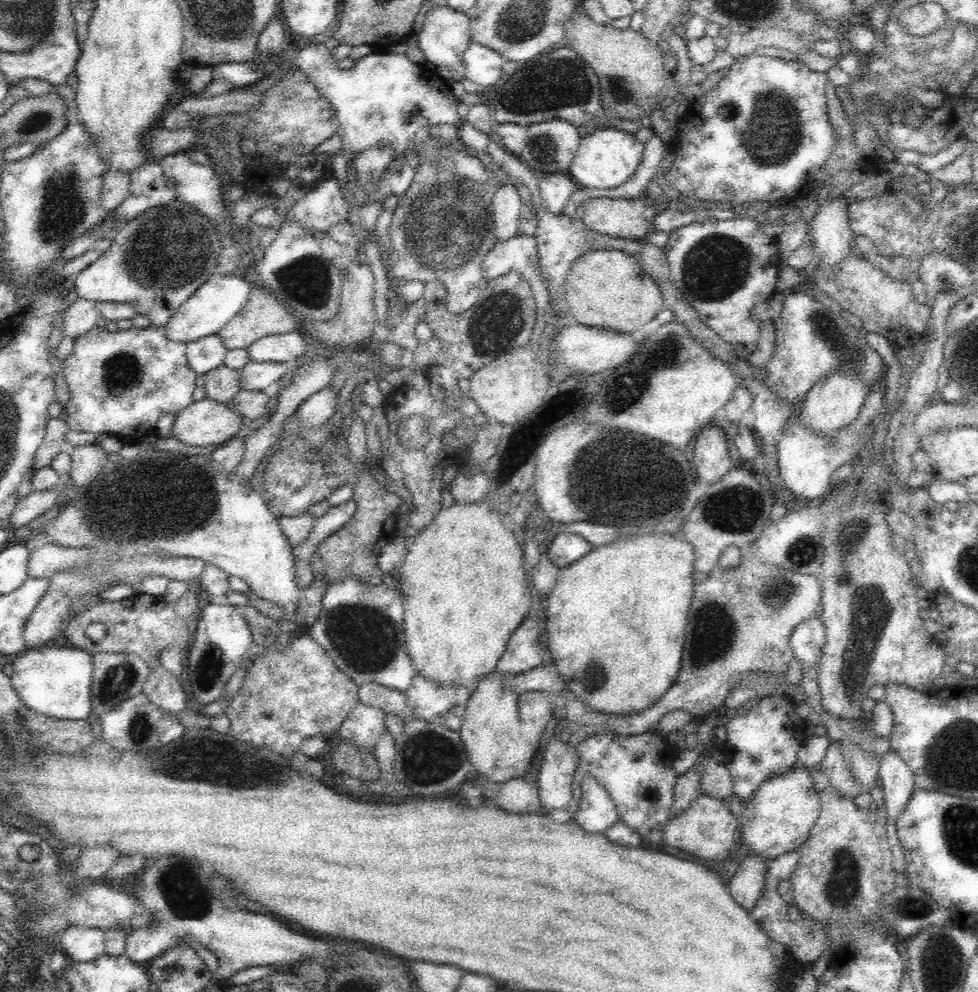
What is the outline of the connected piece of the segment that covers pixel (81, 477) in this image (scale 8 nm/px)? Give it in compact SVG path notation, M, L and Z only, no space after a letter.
M84 444L68 448L71 455L71 472L66 478L72 488L86 488L90 480L100 476L101 470L106 466L109 457L98 444Z

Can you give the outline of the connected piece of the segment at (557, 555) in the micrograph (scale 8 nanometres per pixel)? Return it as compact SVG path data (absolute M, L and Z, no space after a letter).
M559 530L560 536L554 536L552 542L544 544L549 559L559 567L576 562L584 554L588 554L593 546L580 535L566 534L566 530Z

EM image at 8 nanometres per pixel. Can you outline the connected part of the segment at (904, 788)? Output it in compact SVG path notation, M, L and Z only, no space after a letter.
M890 749L880 757L878 777L882 781L880 788L884 792L887 818L894 822L910 796L916 792L914 773L905 760Z

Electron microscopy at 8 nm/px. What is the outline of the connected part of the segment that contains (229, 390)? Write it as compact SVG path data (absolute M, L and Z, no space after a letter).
M221 365L203 375L206 378L206 397L220 403L230 403L240 392L240 372Z

